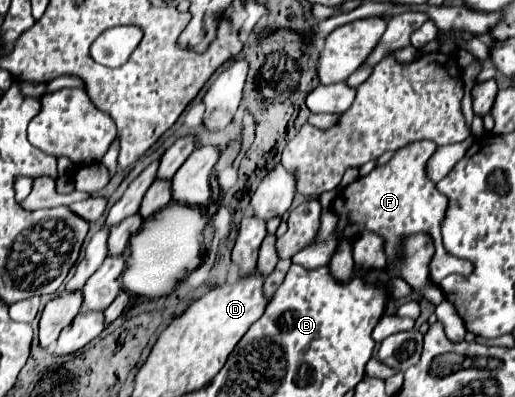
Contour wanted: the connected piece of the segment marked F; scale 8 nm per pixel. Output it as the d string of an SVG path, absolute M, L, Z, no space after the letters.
M420 140L412 146L404 146L404 150L398 150L386 166L374 168L368 176L362 176L348 188L344 188L342 196L338 194L334 200L334 212L340 218L340 226L336 228L338 238L354 240L356 234L372 230L384 238L390 262L398 256L402 236L428 232L434 238L436 246L436 254L430 264L430 276L436 284L440 284L440 280L448 274L470 274L472 264L464 262L462 258L446 254L446 250L442 248L440 224L448 208L448 198L440 194L436 190L436 184L426 176L426 164L436 150L438 146L432 140Z

